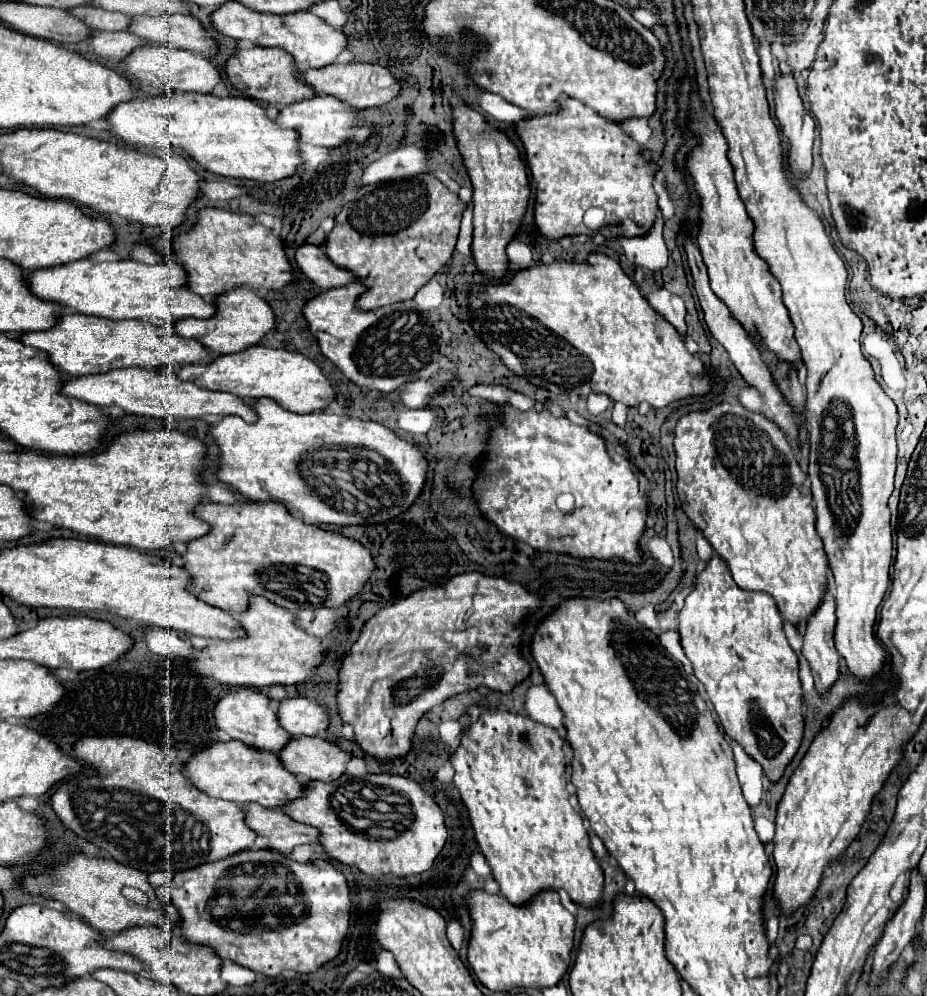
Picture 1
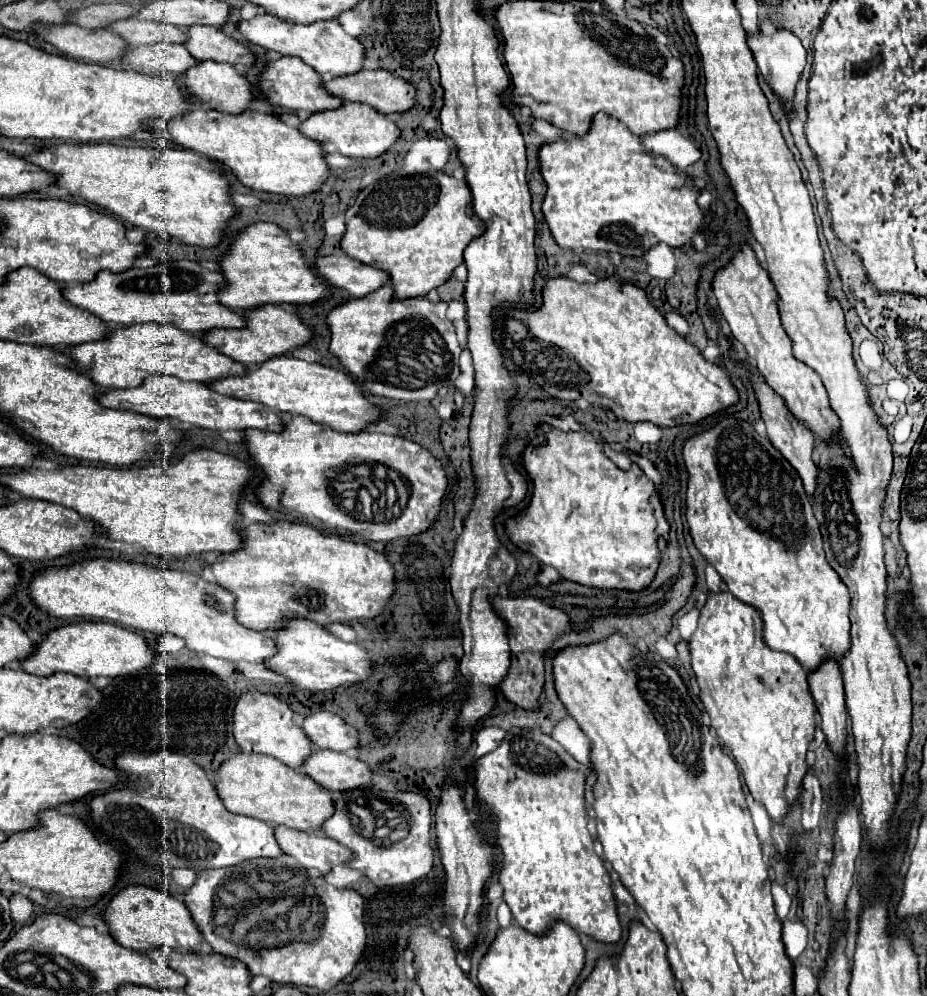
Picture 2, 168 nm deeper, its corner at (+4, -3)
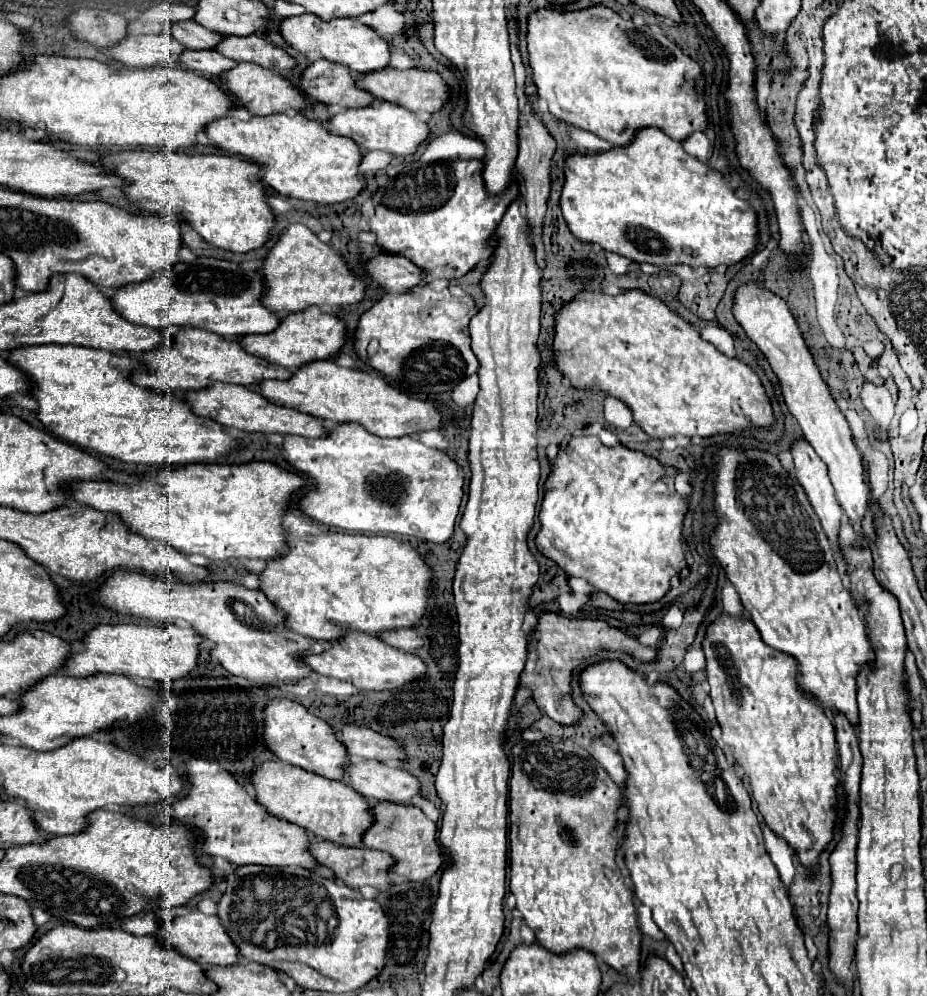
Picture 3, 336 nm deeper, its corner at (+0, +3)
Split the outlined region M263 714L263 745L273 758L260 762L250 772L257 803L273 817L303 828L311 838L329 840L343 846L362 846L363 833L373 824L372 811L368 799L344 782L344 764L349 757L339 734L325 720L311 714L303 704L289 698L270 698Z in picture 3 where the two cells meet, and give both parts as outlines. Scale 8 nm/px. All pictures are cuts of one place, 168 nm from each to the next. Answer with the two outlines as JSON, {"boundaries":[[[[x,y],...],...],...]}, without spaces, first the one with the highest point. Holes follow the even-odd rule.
{"boundaries":[[[[270,698],[263,709],[263,745],[274,759],[329,778],[344,781],[344,764],[349,757],[339,734],[325,720],[311,714],[303,704],[289,698]]],[[[274,758],[256,765],[250,772],[250,780],[258,804],[264,806],[273,817],[303,828],[311,838],[329,840],[343,846],[362,846],[363,833],[373,824],[368,799],[344,781],[329,780]]]]}

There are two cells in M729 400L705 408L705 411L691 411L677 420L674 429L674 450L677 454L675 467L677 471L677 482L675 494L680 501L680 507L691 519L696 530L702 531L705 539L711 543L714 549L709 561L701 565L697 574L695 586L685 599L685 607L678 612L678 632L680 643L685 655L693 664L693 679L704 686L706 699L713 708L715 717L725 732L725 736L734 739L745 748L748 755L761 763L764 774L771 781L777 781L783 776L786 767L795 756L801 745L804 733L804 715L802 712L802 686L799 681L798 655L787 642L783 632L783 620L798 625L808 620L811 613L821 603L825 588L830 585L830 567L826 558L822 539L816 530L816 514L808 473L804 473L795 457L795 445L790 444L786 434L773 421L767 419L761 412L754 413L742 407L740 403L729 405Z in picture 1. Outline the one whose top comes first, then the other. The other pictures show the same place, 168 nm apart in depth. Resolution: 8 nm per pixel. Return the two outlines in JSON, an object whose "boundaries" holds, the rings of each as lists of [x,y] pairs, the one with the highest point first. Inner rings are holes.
{"boundaries":[[[[728,401],[705,411],[691,411],[677,420],[675,494],[696,530],[702,531],[714,552],[725,560],[735,583],[746,591],[768,593],[777,603],[782,618],[797,626],[817,609],[825,588],[830,585],[830,567],[816,530],[808,473],[802,471],[795,457],[795,445],[790,444],[777,424],[761,412],[749,411],[738,402],[729,405]]],[[[716,552],[712,553],[709,561],[701,565],[696,574],[696,580],[697,581],[694,581],[695,586],[692,587],[691,592],[685,599],[685,607],[678,612],[680,643],[687,659],[693,664],[693,679],[704,686],[707,702],[709,702],[709,705],[713,708],[715,717],[717,717],[722,730],[725,732],[725,736],[729,739],[734,739],[743,746],[748,755],[751,755],[753,759],[761,763],[764,774],[767,774],[767,777],[769,777],[771,781],[777,781],[783,776],[786,767],[790,764],[791,759],[793,759],[796,751],[799,749],[804,733],[804,715],[802,712],[803,694],[801,690],[802,686],[799,681],[800,677],[798,675],[798,655],[790,647],[785,632],[783,632],[784,618],[782,618],[781,612],[779,612],[777,603],[768,593],[741,589],[733,580],[733,576],[731,576],[730,569],[725,560]]]]}

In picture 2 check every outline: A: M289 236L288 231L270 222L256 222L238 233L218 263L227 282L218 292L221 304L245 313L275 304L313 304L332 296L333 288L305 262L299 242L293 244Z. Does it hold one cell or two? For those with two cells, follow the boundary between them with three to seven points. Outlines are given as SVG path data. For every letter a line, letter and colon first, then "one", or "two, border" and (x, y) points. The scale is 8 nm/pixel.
A: one

